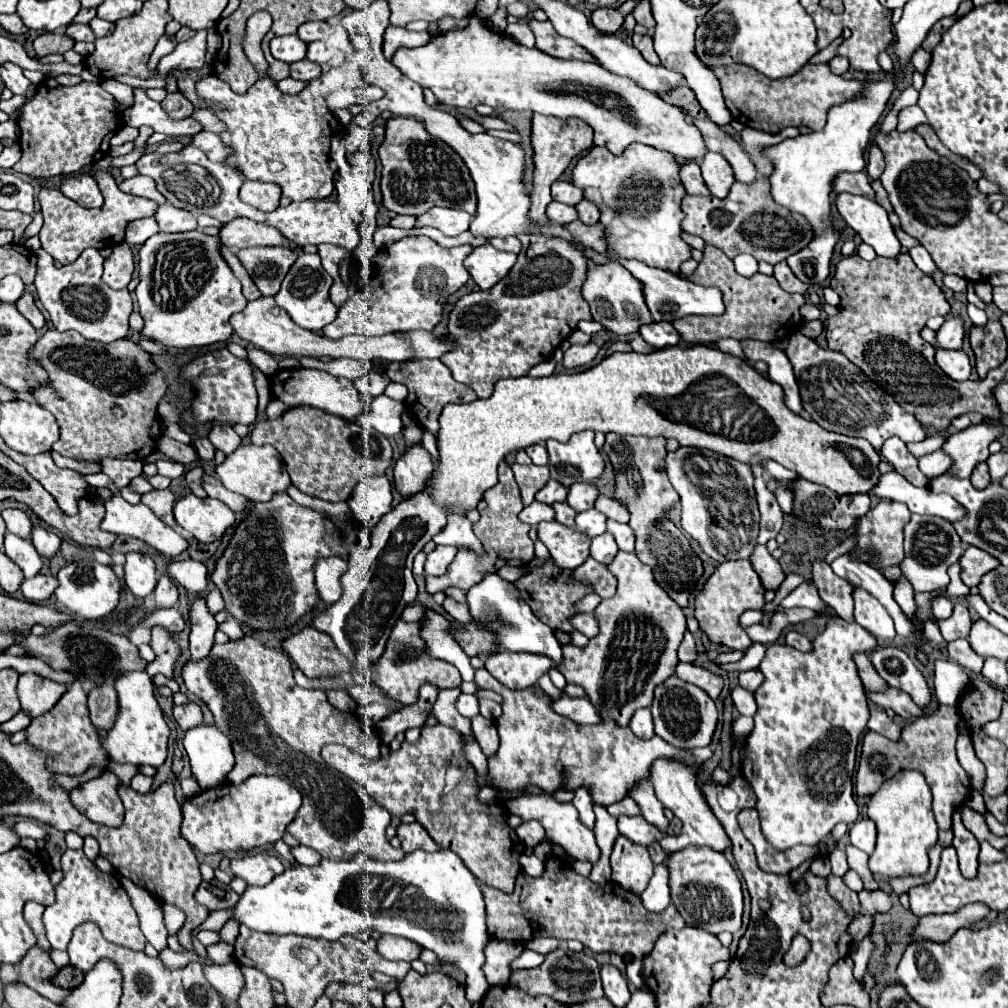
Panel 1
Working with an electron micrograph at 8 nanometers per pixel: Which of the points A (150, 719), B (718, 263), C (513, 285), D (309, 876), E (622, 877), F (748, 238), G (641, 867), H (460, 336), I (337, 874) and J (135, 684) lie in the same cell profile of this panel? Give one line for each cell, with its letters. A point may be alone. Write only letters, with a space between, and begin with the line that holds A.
A J
B
C H
D I
E G
F

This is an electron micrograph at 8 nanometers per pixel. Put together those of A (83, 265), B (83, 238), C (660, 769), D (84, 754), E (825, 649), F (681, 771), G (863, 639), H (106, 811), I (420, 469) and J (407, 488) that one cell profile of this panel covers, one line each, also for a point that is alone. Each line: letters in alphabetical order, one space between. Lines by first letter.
A
B
C F
D
E G
H
I J

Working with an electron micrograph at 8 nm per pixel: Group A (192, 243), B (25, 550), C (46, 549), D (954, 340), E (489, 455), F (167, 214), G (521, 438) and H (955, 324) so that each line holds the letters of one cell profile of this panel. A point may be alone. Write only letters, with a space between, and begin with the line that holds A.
A
B
C
D H
E G
F

